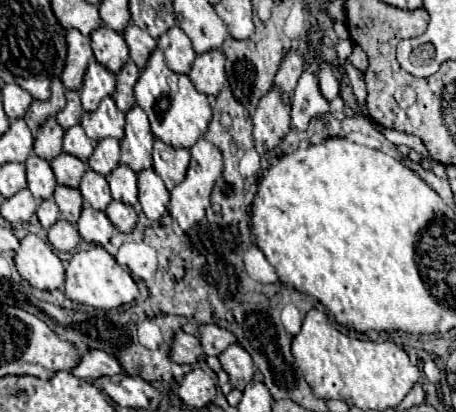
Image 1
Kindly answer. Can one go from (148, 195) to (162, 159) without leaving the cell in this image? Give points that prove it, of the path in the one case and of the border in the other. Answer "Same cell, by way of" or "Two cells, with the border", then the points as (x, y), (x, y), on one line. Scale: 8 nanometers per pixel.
Two cells, with the border (153, 169), (155, 169), (155, 172), (161, 177), (161, 180), (163, 180), (165, 186), (170, 191)

